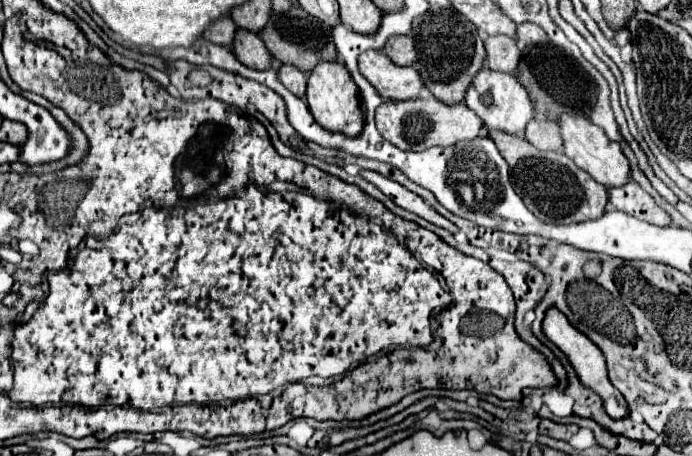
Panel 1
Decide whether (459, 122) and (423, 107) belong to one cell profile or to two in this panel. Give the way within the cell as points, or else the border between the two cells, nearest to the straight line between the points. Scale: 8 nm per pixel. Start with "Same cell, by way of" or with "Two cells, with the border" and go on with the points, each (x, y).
Same cell, by way of (445, 114)

